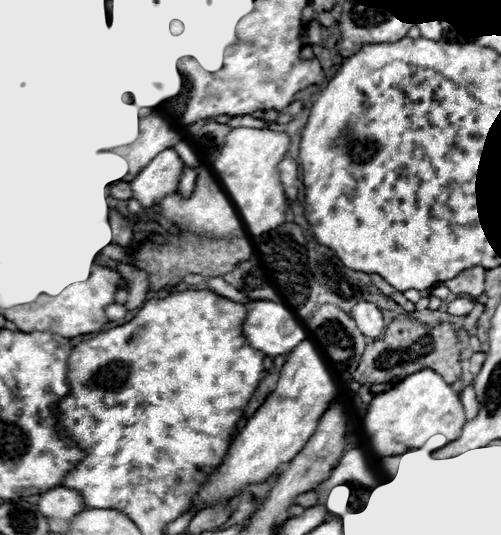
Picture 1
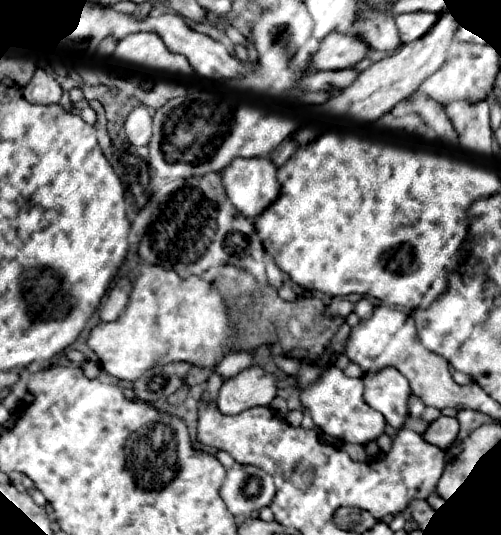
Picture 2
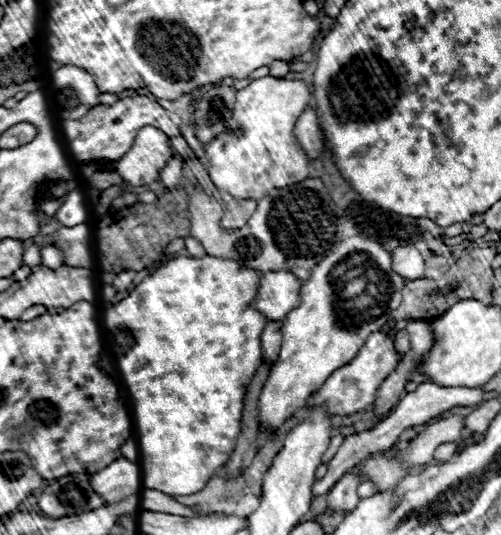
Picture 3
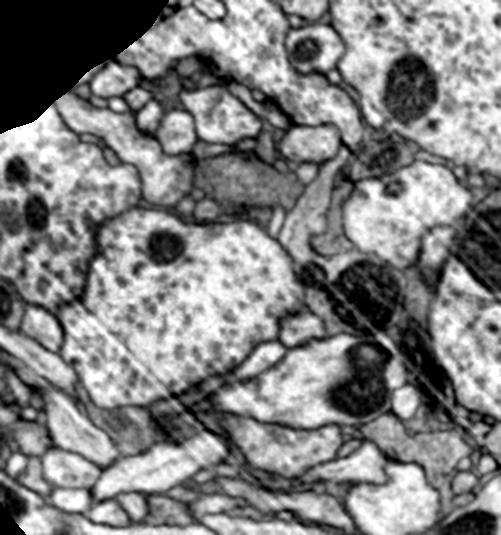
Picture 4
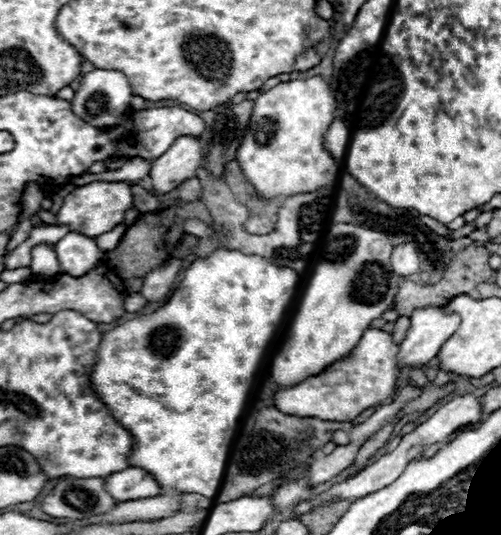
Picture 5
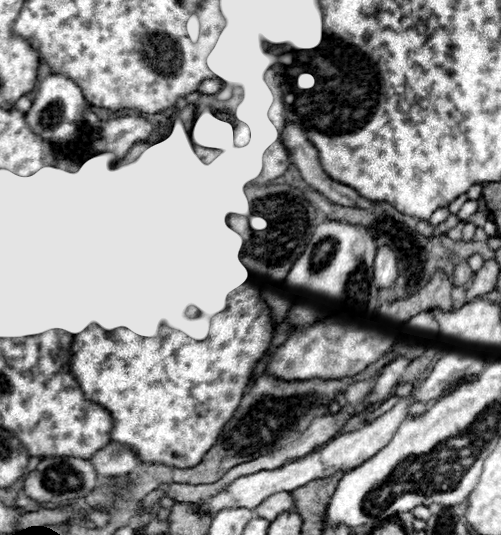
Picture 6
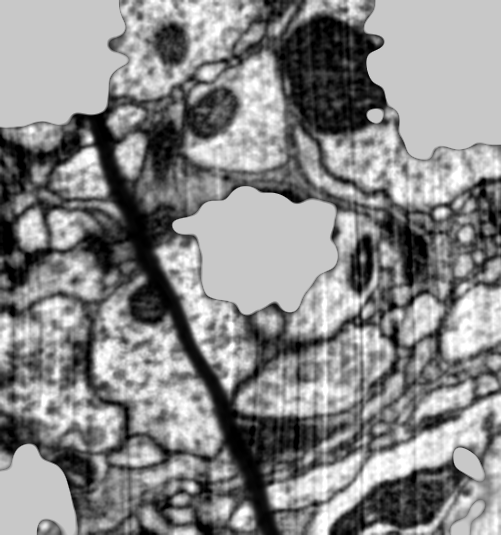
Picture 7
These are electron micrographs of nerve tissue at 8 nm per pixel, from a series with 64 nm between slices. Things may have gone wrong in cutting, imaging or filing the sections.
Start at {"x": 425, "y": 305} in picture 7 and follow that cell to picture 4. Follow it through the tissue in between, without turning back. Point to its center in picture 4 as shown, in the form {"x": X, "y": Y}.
{"x": 366, "y": 465}

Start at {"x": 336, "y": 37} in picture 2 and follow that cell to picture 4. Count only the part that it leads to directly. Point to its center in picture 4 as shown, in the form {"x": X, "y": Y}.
{"x": 216, "y": 505}

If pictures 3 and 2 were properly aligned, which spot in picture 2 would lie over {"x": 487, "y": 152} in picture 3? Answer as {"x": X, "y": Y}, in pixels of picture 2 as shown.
{"x": 7, "y": 150}

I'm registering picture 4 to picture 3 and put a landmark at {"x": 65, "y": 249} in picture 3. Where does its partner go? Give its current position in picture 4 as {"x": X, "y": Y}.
{"x": 161, "y": 119}

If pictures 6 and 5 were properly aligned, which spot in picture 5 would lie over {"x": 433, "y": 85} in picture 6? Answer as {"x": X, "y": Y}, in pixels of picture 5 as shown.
{"x": 459, "y": 88}

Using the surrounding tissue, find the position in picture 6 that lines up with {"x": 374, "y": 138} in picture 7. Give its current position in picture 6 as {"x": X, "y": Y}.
{"x": 372, "y": 144}

